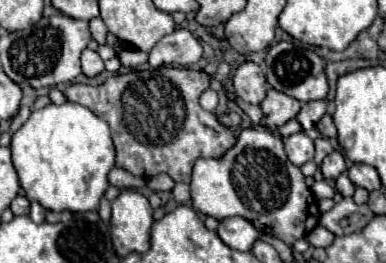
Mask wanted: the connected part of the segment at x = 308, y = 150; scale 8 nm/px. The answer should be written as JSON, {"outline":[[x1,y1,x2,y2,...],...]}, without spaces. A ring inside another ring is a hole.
{"outline":[[304,131,286,137,284,139,284,149,286,149,288,159,294,165,298,165,298,167,314,159,314,143,312,143,312,139]]}

